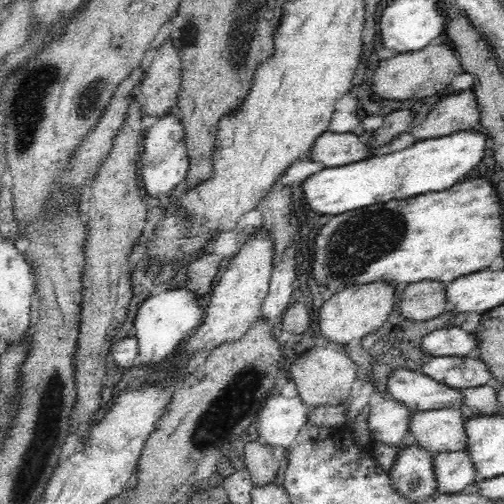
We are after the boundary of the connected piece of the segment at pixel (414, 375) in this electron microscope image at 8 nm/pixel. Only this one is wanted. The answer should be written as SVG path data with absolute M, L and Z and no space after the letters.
M396 368L389 376L388 392L393 399L420 411L460 409L466 402L462 389L450 388L408 368Z

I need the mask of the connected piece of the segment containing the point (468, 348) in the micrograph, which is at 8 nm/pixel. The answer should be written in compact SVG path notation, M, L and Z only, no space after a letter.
M462 325L448 326L436 332L430 332L421 348L426 354L432 356L469 356L479 348L479 338L474 332L462 330Z

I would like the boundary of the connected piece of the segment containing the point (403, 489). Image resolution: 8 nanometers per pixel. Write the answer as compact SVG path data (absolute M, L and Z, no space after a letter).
M411 440L403 448L391 468L393 485L404 496L412 500L419 500L437 490L437 478L435 475L435 456L438 452L432 452L421 444L413 443Z

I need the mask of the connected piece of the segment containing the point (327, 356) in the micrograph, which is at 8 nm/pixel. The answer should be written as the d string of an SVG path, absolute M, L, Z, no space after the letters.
M334 344L305 347L291 367L292 381L297 385L299 397L303 403L312 407L346 402L357 380L357 370L356 362L346 349Z

